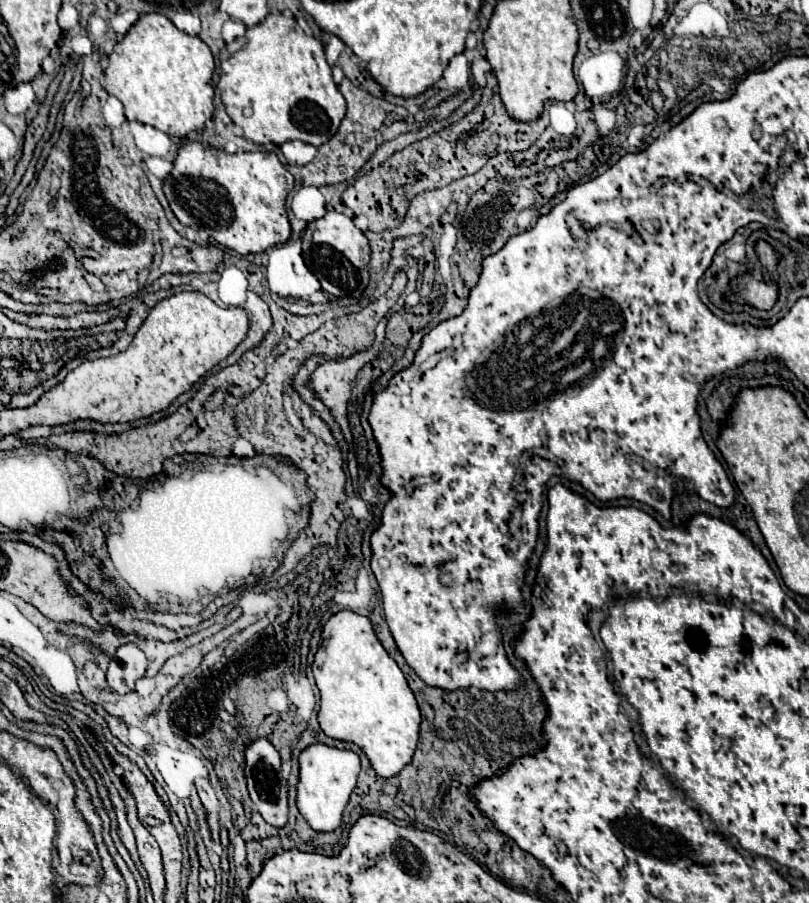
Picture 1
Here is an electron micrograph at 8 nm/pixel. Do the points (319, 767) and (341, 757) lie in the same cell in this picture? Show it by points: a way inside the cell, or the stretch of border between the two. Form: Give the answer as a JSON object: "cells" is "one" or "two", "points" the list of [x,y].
{"cells":"one","points":[[330,762]]}

